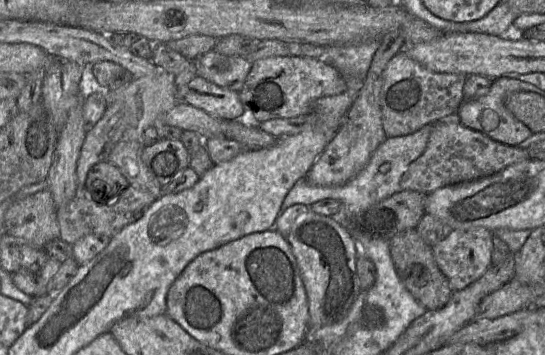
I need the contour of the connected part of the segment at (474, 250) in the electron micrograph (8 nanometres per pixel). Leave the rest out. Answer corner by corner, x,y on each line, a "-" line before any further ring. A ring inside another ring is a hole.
485,228
452,229
446,238
431,246
435,262
449,281
453,291
461,290
479,280
492,265
492,232

